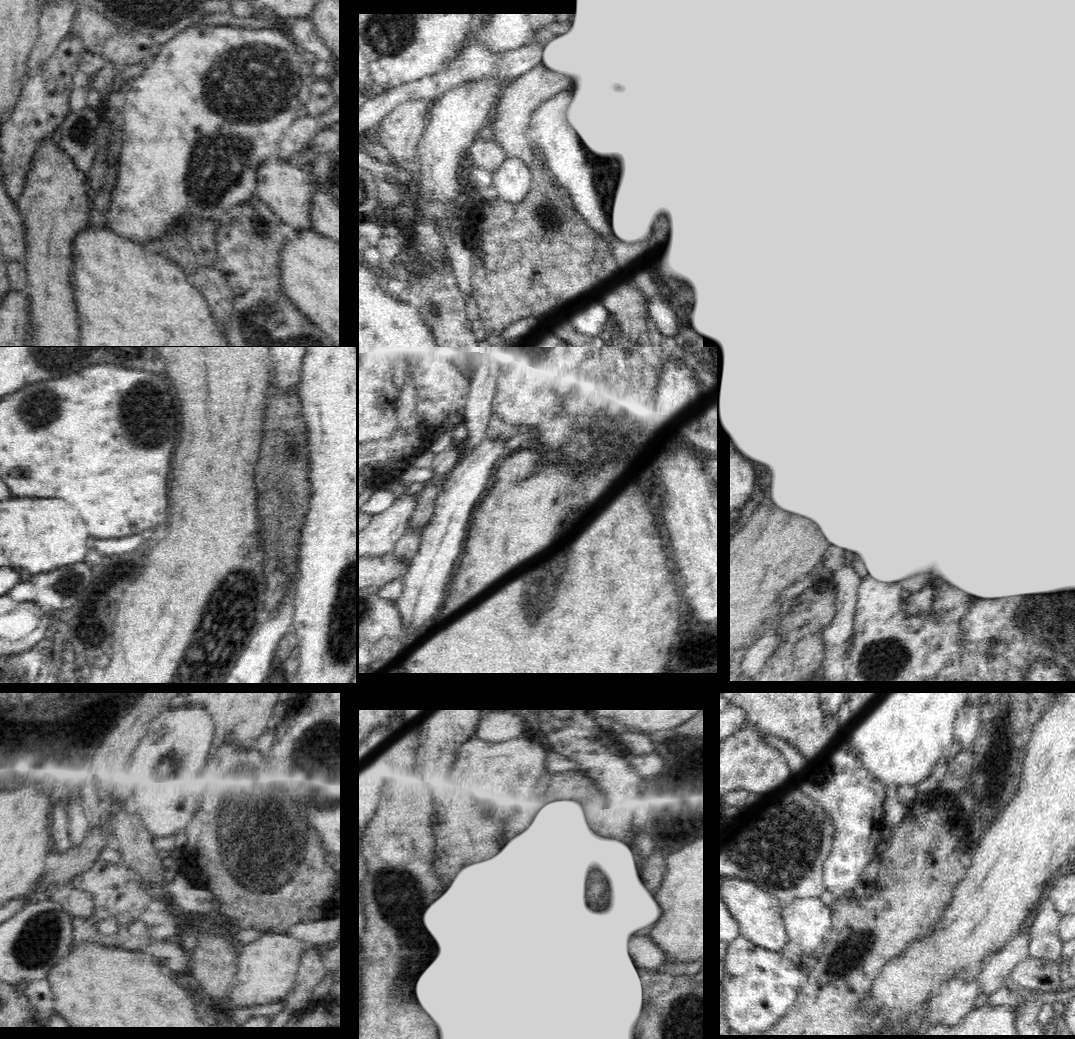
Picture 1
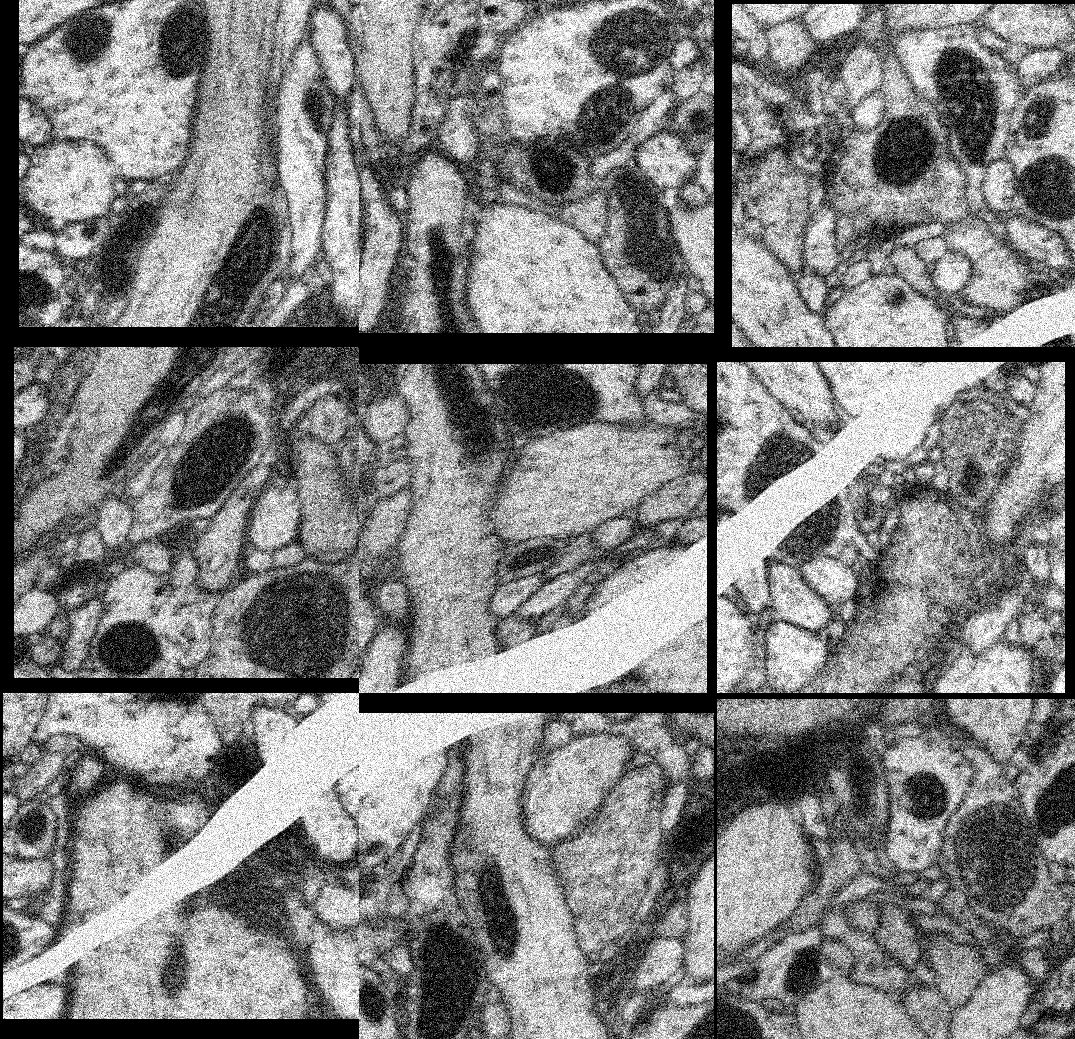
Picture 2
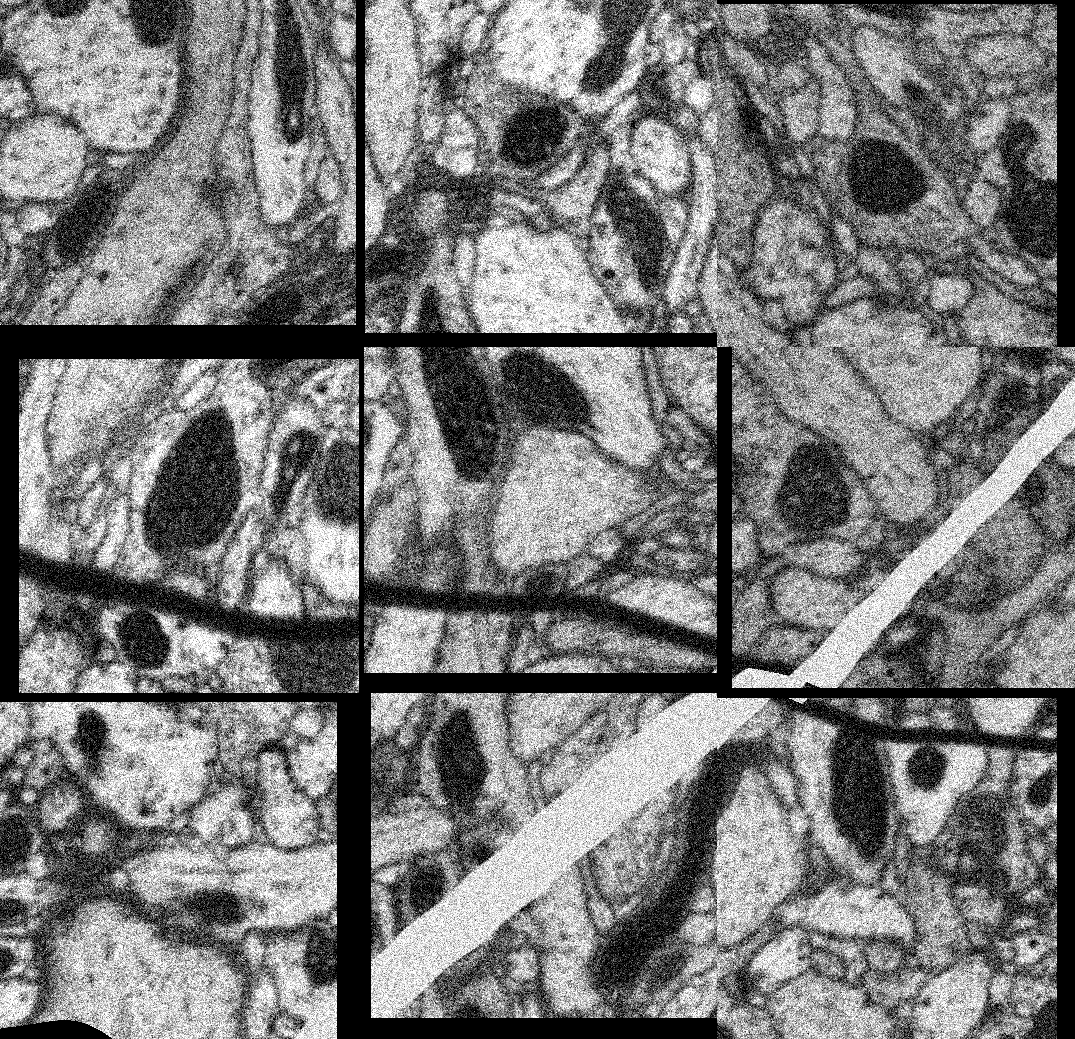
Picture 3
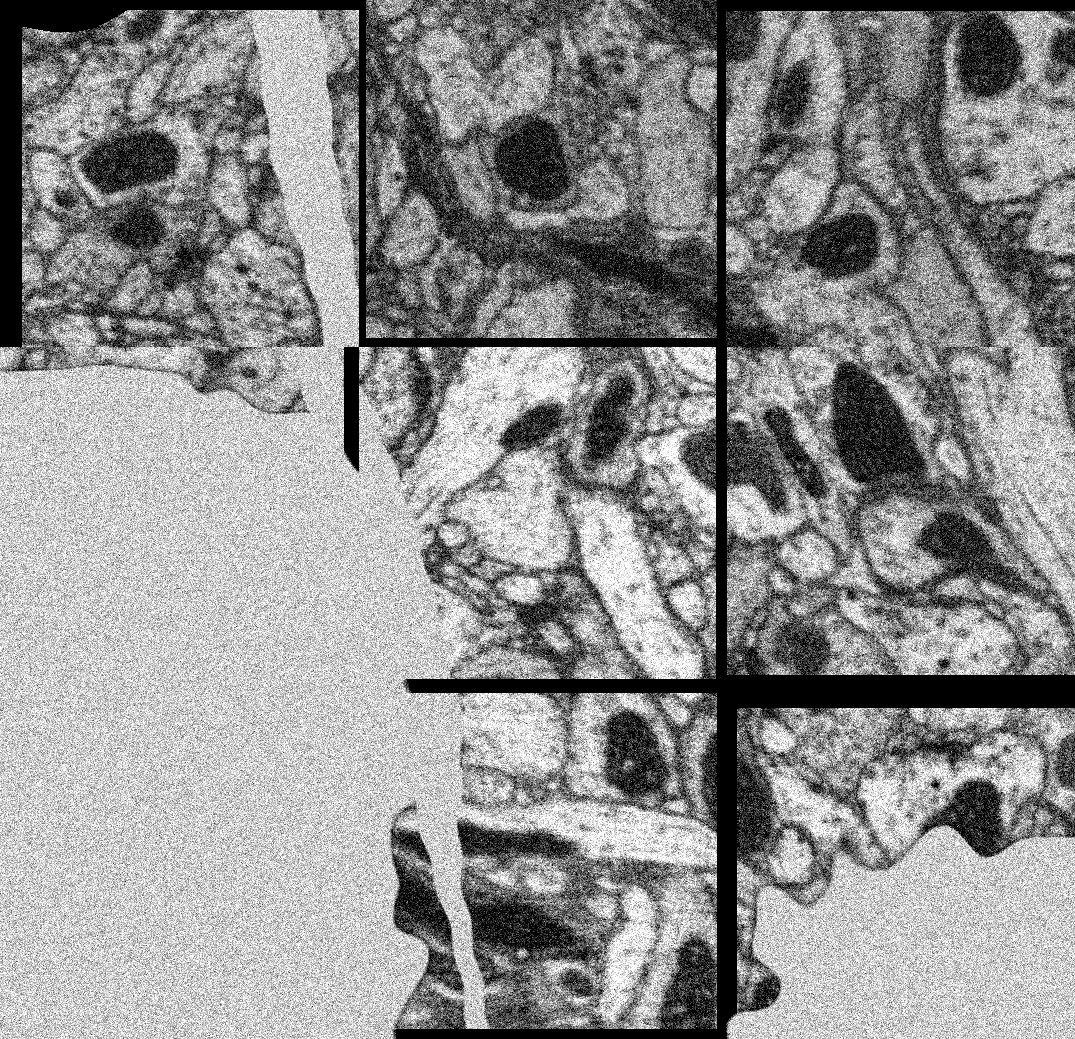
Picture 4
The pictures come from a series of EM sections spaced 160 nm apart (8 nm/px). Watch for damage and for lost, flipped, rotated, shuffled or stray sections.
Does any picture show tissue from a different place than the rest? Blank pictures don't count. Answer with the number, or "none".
none

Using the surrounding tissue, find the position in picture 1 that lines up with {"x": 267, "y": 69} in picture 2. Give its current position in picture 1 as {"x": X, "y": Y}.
{"x": 257, "y": 439}

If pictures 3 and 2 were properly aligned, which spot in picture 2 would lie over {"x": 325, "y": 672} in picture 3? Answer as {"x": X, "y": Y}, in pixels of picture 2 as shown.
{"x": 301, "y": 652}

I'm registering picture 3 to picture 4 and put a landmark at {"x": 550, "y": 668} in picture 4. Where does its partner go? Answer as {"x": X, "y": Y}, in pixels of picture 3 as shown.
{"x": 508, "y": 651}

